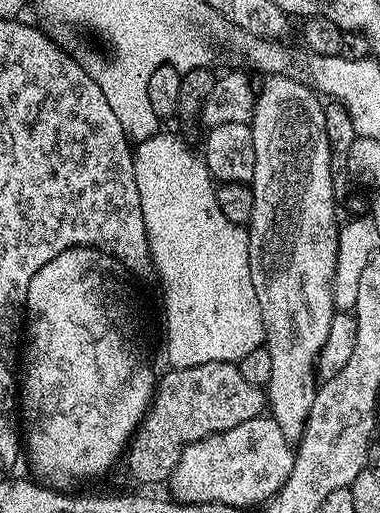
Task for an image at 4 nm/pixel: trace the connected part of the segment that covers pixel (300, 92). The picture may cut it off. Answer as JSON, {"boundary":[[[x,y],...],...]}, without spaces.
{"boundary":[[[267,75],[262,80],[263,90],[258,90],[255,110],[251,112],[249,122],[255,156],[253,179],[249,183],[253,191],[253,215],[247,229],[249,279],[253,279],[253,291],[257,291],[257,307],[261,307],[265,346],[273,361],[272,378],[265,386],[269,415],[277,427],[281,427],[285,439],[298,443],[303,438],[305,423],[313,407],[319,352],[329,335],[329,323],[333,323],[337,312],[333,286],[341,221],[335,218],[336,178],[330,167],[324,102],[316,96],[311,86],[294,81],[292,77]]]}

